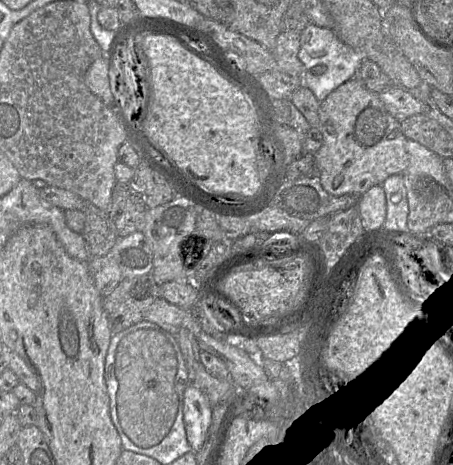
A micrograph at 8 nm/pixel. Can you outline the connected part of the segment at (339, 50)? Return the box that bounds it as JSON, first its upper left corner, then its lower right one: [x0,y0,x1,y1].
[298,23,365,102]

